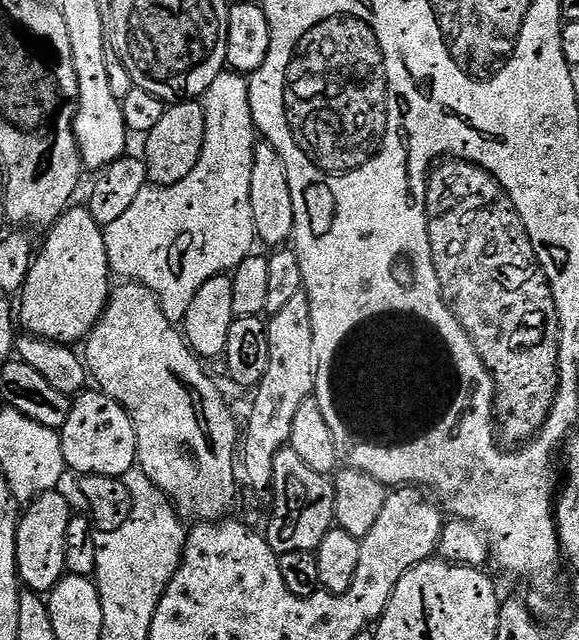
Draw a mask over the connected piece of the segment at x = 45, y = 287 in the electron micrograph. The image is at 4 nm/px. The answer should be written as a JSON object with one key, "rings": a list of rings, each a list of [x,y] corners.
{"rings":[[[69,207],[47,230],[48,238],[44,246],[39,246],[38,252],[33,256],[32,266],[26,275],[24,288],[18,294],[18,300],[24,306],[19,306],[18,321],[25,325],[27,332],[33,337],[45,337],[47,341],[59,341],[61,343],[83,342],[91,333],[94,326],[100,322],[104,308],[108,306],[110,296],[110,270],[108,256],[106,255],[106,243],[104,231],[96,222],[94,215],[87,207]]]}

